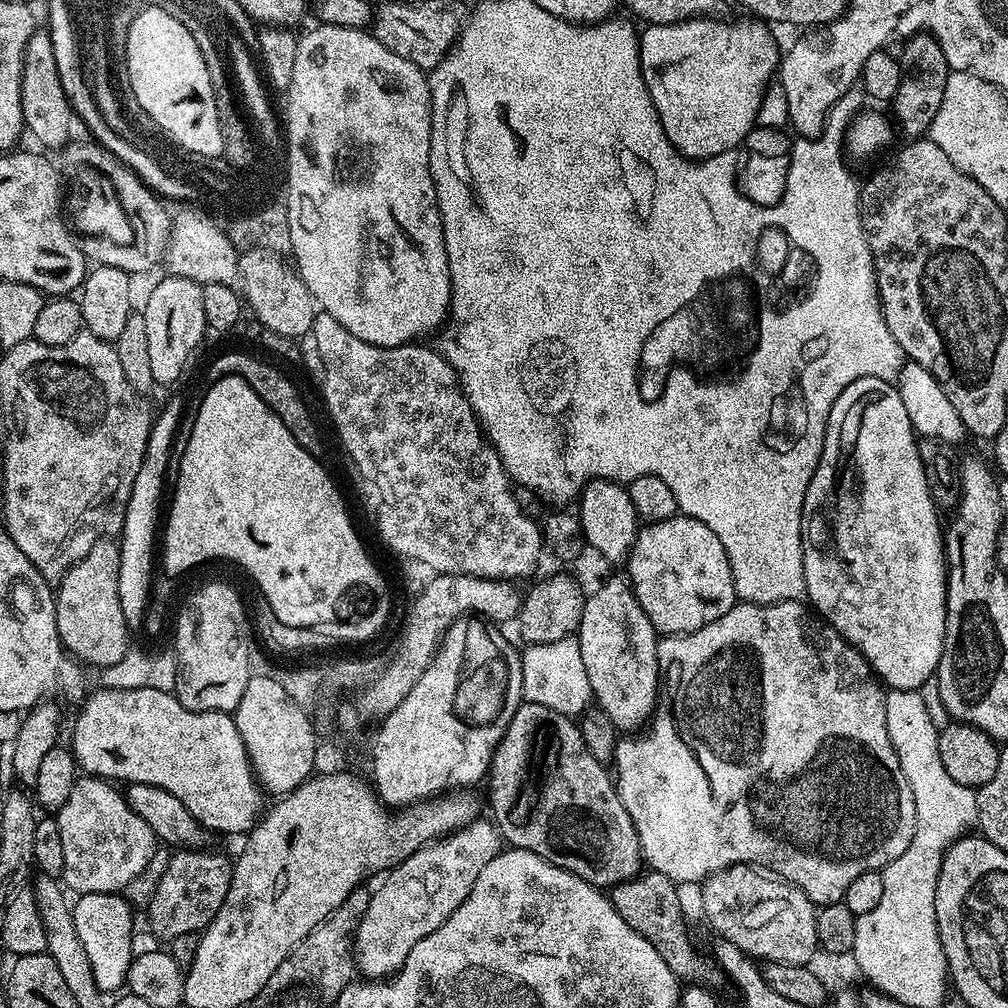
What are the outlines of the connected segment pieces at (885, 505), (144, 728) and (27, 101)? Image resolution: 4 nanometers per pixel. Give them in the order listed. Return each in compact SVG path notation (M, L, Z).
M863 376L834 402L830 410L830 418L824 435L822 454L818 458L818 466L814 470L814 478L810 478L810 486L804 499L804 577L806 578L806 600L809 605L829 624L835 632L842 634L848 643L853 644L868 660L873 673L889 689L897 692L910 692L923 689L923 684L933 679L936 668L940 665L940 656L944 652L944 635L946 634L946 590L948 589L948 573L944 558L944 537L942 520L938 517L936 504L930 498L930 490L926 486L926 474L922 470L920 445L917 433L912 431L910 414L906 414L906 406L902 406L902 398L892 380L883 380L877 376Z
M101 687L100 692L96 692L88 701L85 699L79 705L80 713L76 716L76 721L72 724L72 744L70 743L70 751L76 757L77 765L81 769L84 768L89 777L103 778L109 782L120 782L116 780L124 780L128 784L149 784L150 786L158 786L162 790L166 790L170 794L174 794L174 798L178 798L178 802L182 802L182 806L186 806L186 810L190 810L190 814L194 814L194 818L207 830L212 832L241 832L247 834L256 826L256 821L260 819L265 811L266 799L265 793L262 791L256 774L252 770L252 762L248 758L248 747L245 746L243 738L238 734L238 726L235 719L226 712L195 712L186 706L182 706L182 702L176 699L172 692L163 692L162 690L150 690L149 688L139 688L138 690L114 690L113 688Z
M37 30L32 33L24 51L22 70L22 114L25 129L41 144L39 147L63 149L69 143L74 113L62 90L62 78L58 78L58 62L54 58L54 46L49 33Z

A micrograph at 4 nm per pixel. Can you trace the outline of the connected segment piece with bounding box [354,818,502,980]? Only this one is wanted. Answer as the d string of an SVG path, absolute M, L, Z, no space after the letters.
M477 818L452 835L441 836L439 840L425 844L410 858L391 869L377 886L376 893L373 891L369 895L366 914L356 931L354 959L359 975L370 980L383 980L396 975L406 962L410 950L414 950L414 946L418 946L426 934L434 934L434 930L438 930L438 926L442 926L446 918L450 918L450 914L454 914L454 910L466 902L470 890L474 890L474 882L478 882L478 874L482 874L486 862L490 862L500 851L502 837L499 828L491 819Z

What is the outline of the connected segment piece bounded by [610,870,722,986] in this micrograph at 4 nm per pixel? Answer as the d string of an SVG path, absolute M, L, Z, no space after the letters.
M644 870L633 880L622 882L611 889L610 899L614 910L622 914L622 922L626 922L630 930L642 934L642 938L646 938L646 942L650 942L650 946L654 946L654 950L662 954L662 962L670 966L677 981L712 986L716 979L721 979L722 973L719 967L711 963L708 965L703 954L692 945L688 928L684 925L684 912L680 909L680 896L676 892L679 892L677 885L666 878L666 874Z

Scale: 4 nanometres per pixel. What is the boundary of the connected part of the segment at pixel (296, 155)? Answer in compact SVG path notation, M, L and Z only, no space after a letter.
M320 24L316 26L313 32L308 32L305 36L301 35L298 39L298 55L294 62L294 78L290 78L290 86L286 89L288 96L288 130L286 126L286 151L289 164L292 169L288 172L288 212L289 212L289 232L292 250L291 259L294 261L294 267L300 276L306 282L306 286L310 290L313 300L323 311L330 313L334 318L338 318L338 322L342 322L342 326L346 326L346 330L350 330L350 334L354 334L354 338L362 338L362 342L370 342L374 346L382 346L383 348L397 348L399 344L411 344L419 341L420 336L428 336L432 331L435 333L447 321L452 307L452 283L450 282L450 266L448 265L448 255L446 254L446 242L444 241L444 231L442 230L442 218L440 217L440 207L436 201L436 183L430 174L430 138L432 137L432 95L428 89L428 76L425 69L414 66L414 62L406 62L406 58L402 58L398 54L394 54L391 48L382 46L382 42L378 42L378 38L372 35L371 31L359 28L358 30L350 30L342 26L330 26L329 24Z

